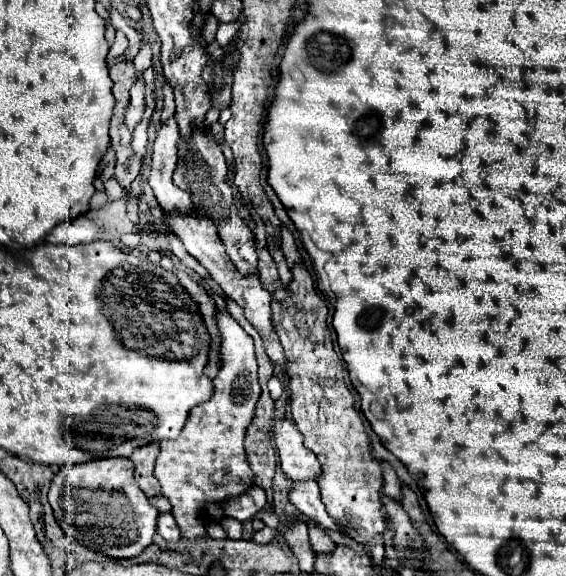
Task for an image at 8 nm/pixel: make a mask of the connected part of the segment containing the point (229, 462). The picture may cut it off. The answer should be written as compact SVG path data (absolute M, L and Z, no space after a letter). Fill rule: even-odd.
M215 307L215 321L221 331L221 367L217 377L213 379L213 395L209 401L197 405L193 413L189 415L189 421L185 423L185 429L177 439L163 439L161 451L155 463L155 477L161 483L161 493L171 501L173 505L173 517L181 529L183 539L201 539L205 537L205 503L223 503L229 497L237 497L243 491L247 491L253 485L253 471L249 469L243 439L245 431L249 427L249 421L253 417L253 409L257 403L257 397L261 393L257 383L257 359L253 351L253 339L245 333L245 329L227 313L223 307Z

